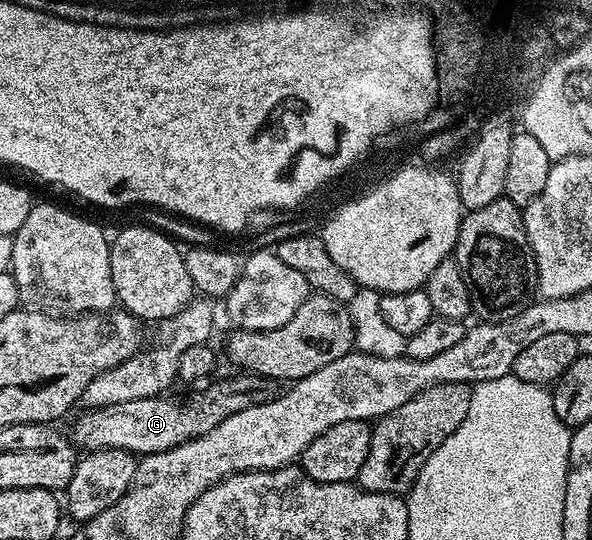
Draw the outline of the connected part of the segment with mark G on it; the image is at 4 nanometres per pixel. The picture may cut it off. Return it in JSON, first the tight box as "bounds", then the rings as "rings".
{"bounds":[70,372,274,456],"rings":[[[251,372],[241,373],[241,378],[232,378],[229,382],[220,382],[185,402],[175,402],[172,396],[157,396],[130,400],[126,404],[103,406],[97,410],[88,408],[76,418],[70,429],[70,438],[81,451],[89,452],[100,449],[122,449],[131,451],[136,456],[166,452],[178,444],[200,438],[206,432],[228,416],[242,412],[246,408],[269,402],[274,396],[273,379],[261,378]]]}

